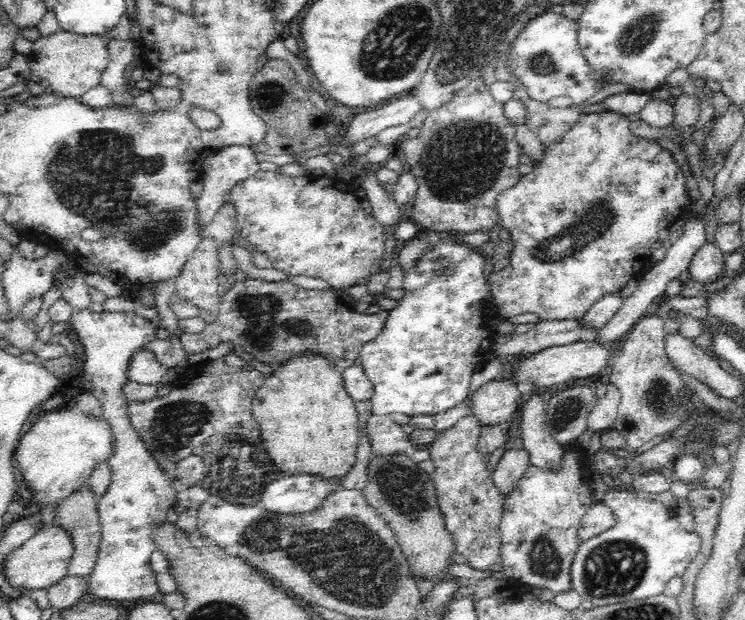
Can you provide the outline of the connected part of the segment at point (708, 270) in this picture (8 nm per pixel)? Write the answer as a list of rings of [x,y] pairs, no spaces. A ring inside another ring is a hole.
[[[704,241],[692,257],[687,270],[692,279],[708,283],[723,276],[727,254],[715,242]]]

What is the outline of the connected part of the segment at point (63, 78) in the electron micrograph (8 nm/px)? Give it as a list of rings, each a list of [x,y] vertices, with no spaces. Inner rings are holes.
[[[60,30],[36,39],[27,57],[32,77],[48,80],[57,96],[81,97],[99,84],[108,53],[102,36],[80,36]]]

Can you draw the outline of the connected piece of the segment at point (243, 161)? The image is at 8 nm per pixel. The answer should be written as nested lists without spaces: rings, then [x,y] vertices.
[[[234,145],[222,147],[212,151],[201,162],[201,178],[199,181],[200,196],[196,200],[198,204],[198,219],[202,223],[202,227],[206,228],[218,209],[224,204],[223,196],[225,192],[234,186],[237,182],[256,174],[260,170],[260,162],[256,158],[256,152],[251,146]]]

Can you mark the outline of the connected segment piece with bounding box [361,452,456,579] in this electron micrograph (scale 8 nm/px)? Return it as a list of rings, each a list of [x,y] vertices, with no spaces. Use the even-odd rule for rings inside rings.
[[[402,452],[372,454],[366,476],[368,481],[361,493],[393,530],[404,556],[408,559],[412,576],[425,579],[450,578],[445,568],[448,563],[454,563],[450,556],[456,552],[453,540],[444,526],[432,477],[420,469],[410,455]]]

